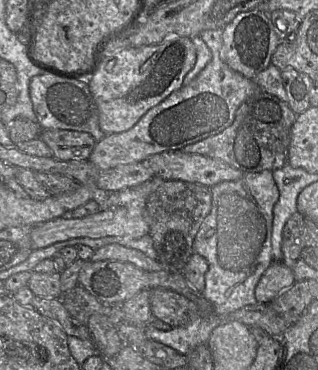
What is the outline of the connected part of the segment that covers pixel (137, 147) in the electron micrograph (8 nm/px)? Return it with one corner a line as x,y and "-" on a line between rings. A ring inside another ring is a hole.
211,29
200,33
199,37
211,50
212,59
194,80
147,111
130,130
105,135
96,142
88,160
100,169
140,163
156,154
181,150
230,126
239,106
261,89
254,79
232,70
221,59
222,30

